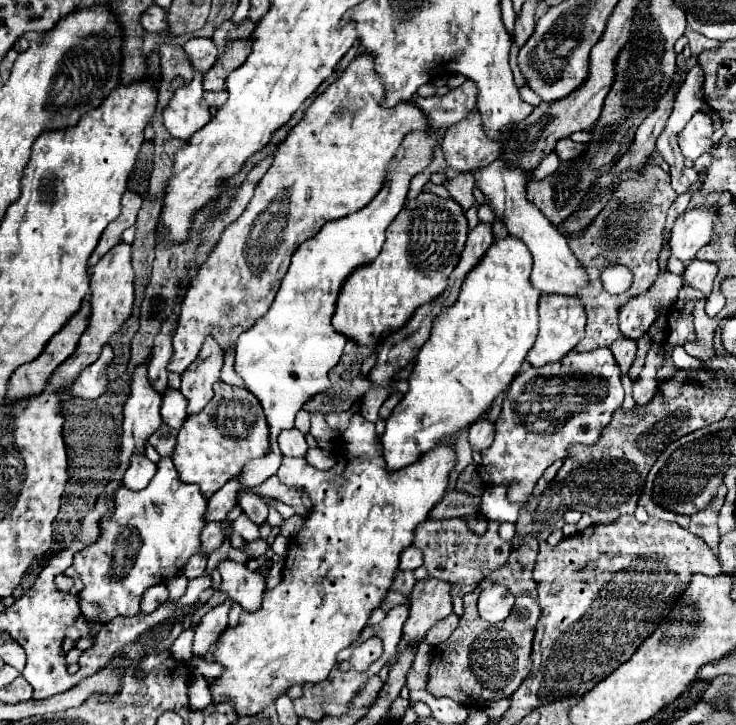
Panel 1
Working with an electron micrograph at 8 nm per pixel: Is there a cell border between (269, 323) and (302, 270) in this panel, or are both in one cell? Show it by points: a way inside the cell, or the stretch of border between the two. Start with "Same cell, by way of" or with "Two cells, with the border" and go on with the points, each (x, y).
Same cell, by way of (285, 295)

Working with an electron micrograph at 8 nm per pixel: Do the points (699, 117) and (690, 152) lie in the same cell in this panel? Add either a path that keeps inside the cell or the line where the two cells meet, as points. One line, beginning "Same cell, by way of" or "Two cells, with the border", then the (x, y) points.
Same cell, by way of (698, 133)

